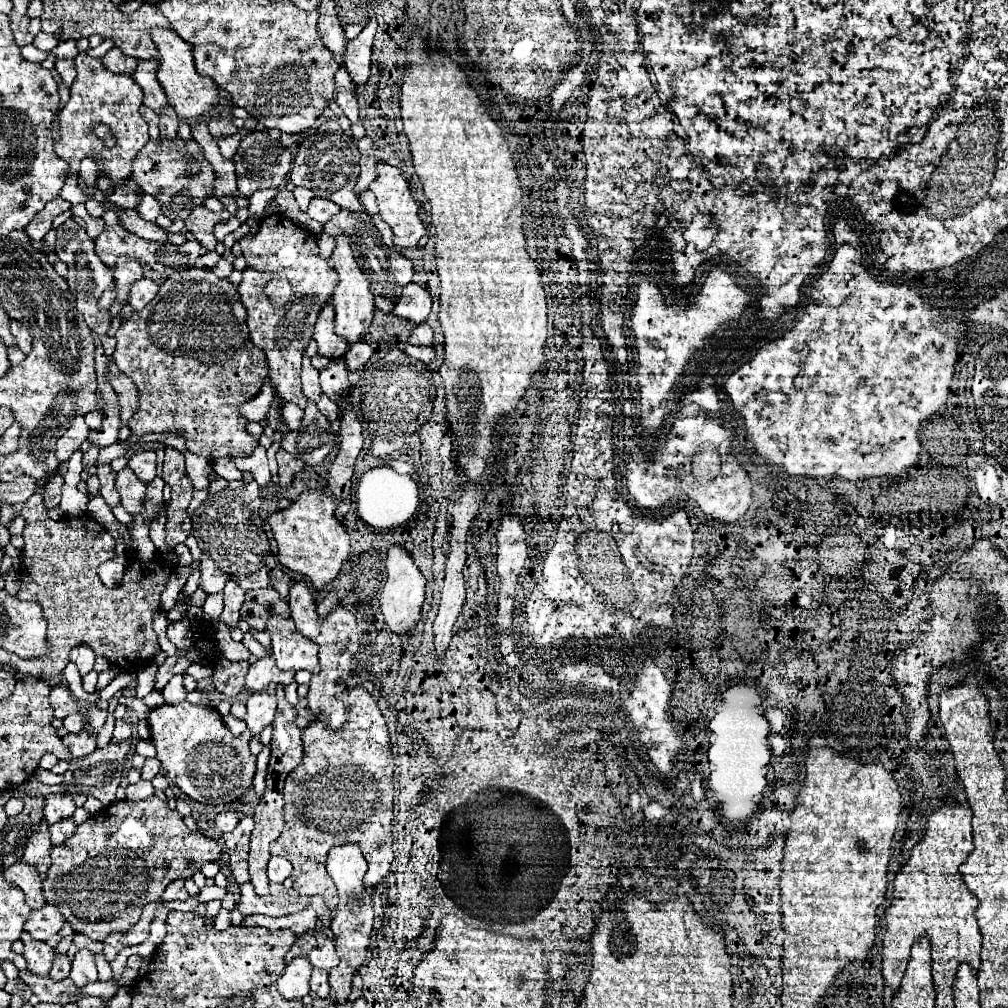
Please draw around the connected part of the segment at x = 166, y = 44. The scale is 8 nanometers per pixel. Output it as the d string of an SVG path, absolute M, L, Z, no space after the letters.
M151 28L151 38L153 38L153 44L157 48L157 62L159 62L159 68L157 68L157 80L159 84L163 86L165 90L165 96L167 96L167 102L175 108L177 116L187 122L187 124L195 124L195 120L209 112L215 102L219 100L217 96L217 86L211 78L207 76L201 76L197 70L195 70L195 64L193 64L193 52L191 52L191 46L187 42L183 42L171 28Z

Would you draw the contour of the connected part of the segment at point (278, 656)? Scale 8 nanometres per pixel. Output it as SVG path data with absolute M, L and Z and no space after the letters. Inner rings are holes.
M271 616L267 620L267 632L273 642L273 656L279 670L309 670L319 672L317 644L301 636L291 618Z

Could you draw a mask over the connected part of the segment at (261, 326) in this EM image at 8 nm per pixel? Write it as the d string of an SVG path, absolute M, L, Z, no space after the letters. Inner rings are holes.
M283 214L265 216L259 224L259 230L251 236L239 240L249 268L243 270L243 280L239 284L239 296L247 308L249 336L257 348L263 348L269 362L269 378L277 384L279 396L283 402L293 402L299 408L305 408L307 398L301 392L301 358L305 344L313 338L313 326L323 310L329 304L331 294L339 282L335 270L327 260L319 256L319 246L315 236L307 230L295 226ZM277 276L291 282L291 300L289 304L275 308L265 294L265 286Z

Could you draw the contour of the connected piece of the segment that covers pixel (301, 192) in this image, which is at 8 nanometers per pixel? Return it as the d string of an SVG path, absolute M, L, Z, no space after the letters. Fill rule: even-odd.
M293 188L293 196L295 196L299 208L305 212L309 202L311 202L311 198L313 198L313 192L309 188Z

